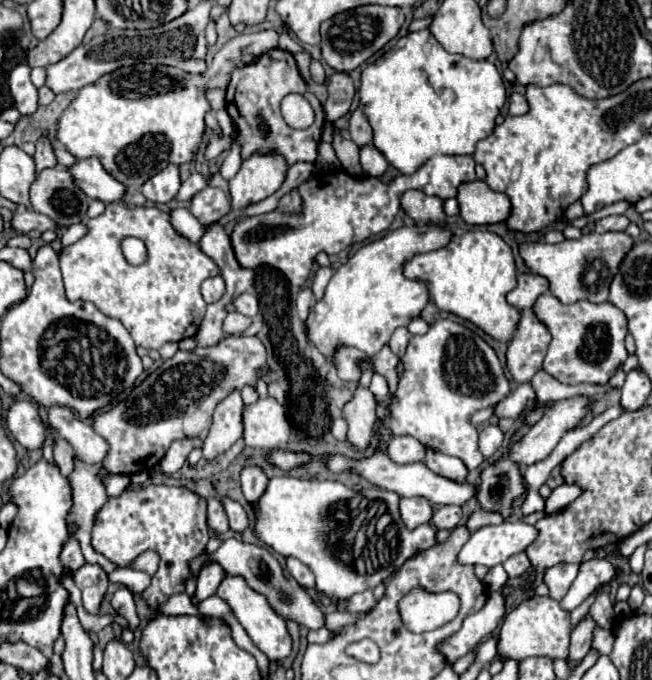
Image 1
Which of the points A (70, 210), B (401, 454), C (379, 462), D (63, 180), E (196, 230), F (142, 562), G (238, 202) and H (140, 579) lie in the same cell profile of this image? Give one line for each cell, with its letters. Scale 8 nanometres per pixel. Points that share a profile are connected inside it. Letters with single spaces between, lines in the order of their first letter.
A D
B
C
E
F
G
H

